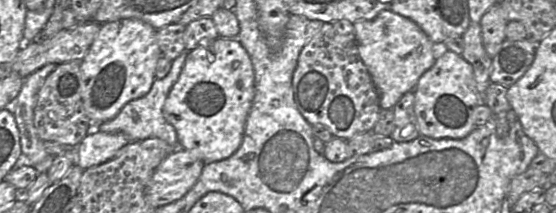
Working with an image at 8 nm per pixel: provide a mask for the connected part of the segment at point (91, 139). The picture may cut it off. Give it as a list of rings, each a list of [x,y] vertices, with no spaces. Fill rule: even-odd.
[[[96,128],[90,131],[75,148],[76,165],[85,170],[102,164],[112,159],[129,142],[123,133],[107,133]]]

